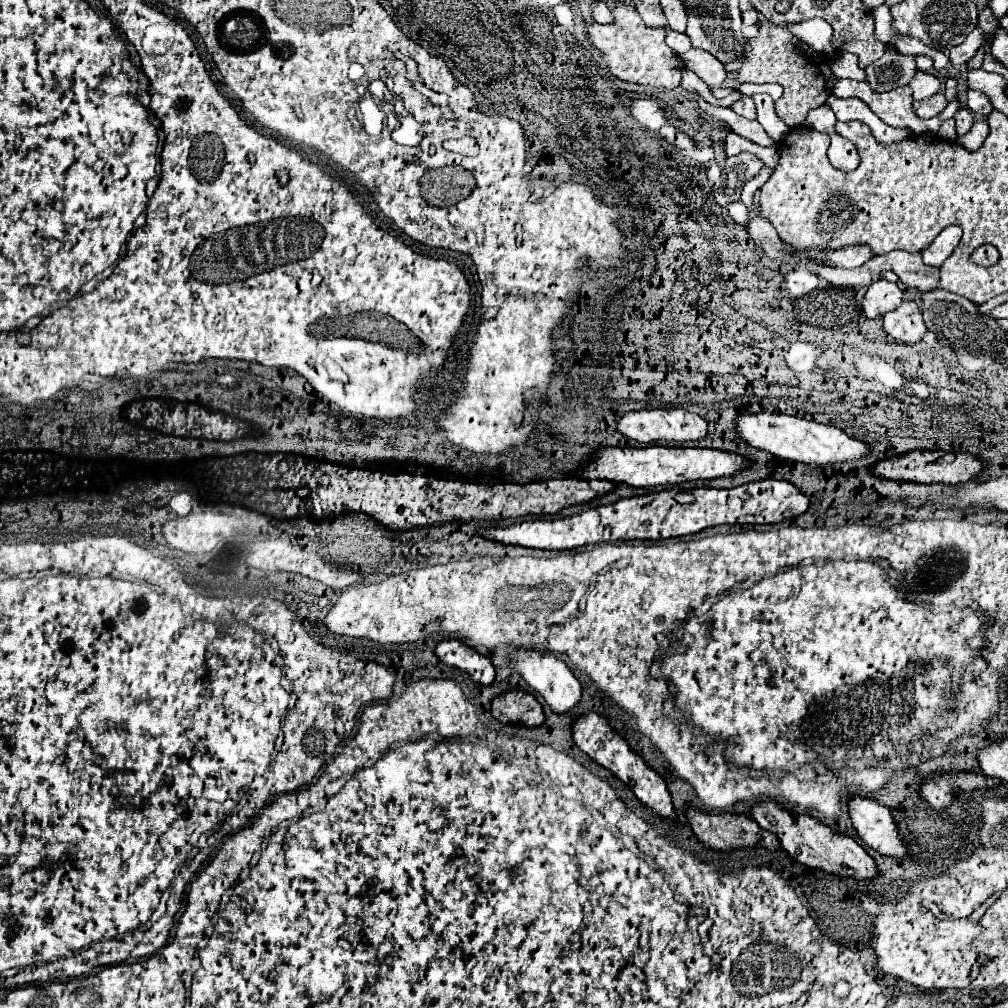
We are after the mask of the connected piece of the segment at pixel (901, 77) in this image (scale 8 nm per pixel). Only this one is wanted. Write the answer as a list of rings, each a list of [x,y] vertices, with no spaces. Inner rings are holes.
[[[885,52],[877,62],[865,68],[867,82],[875,92],[889,92],[891,88],[907,86],[913,76],[920,71],[928,71],[933,67],[931,58],[927,56],[911,56],[899,52]]]

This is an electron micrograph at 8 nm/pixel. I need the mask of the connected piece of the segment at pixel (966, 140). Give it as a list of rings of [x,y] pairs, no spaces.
[[[977,120],[977,122],[973,122],[971,130],[965,136],[961,136],[957,142],[963,144],[963,148],[967,148],[967,150],[975,150],[985,142],[987,134],[989,134],[989,124],[985,120]]]

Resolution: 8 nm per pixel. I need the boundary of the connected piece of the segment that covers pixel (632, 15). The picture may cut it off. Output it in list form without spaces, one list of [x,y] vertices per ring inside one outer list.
[[[617,4],[615,8],[611,8],[611,14],[613,14],[611,24],[589,22],[589,26],[587,26],[589,42],[601,52],[601,58],[605,60],[609,72],[623,82],[635,82],[641,86],[675,90],[681,84],[681,72],[683,72],[685,64],[665,44],[665,34],[667,34],[665,28],[645,26],[639,12],[635,12],[633,8],[623,6],[623,4]]]

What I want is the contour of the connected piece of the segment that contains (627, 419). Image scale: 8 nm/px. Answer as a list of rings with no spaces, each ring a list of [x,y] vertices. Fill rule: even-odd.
[[[683,408],[637,410],[627,412],[617,420],[617,432],[643,444],[657,440],[687,442],[703,438],[707,434],[707,422]]]

